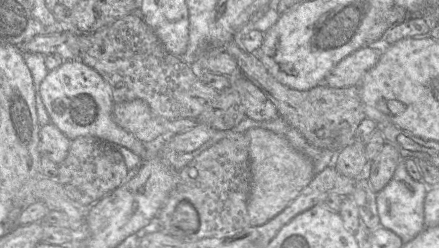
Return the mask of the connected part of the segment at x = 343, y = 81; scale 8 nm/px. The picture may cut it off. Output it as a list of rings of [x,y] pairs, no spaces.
[[[363,46],[339,61],[326,75],[324,84],[342,88],[358,86],[362,77],[379,60],[383,50]]]

